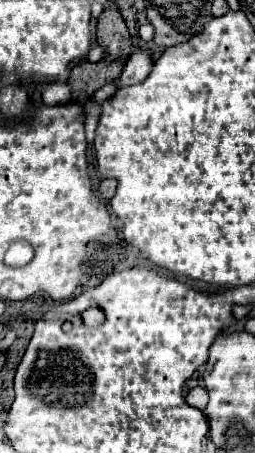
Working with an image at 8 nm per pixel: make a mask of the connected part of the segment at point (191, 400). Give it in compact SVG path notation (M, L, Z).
M200 386L192 388L192 390L188 392L188 396L186 396L186 402L188 402L190 406L194 406L194 408L204 410L206 404L208 404L208 390L206 390L206 388L200 388Z

